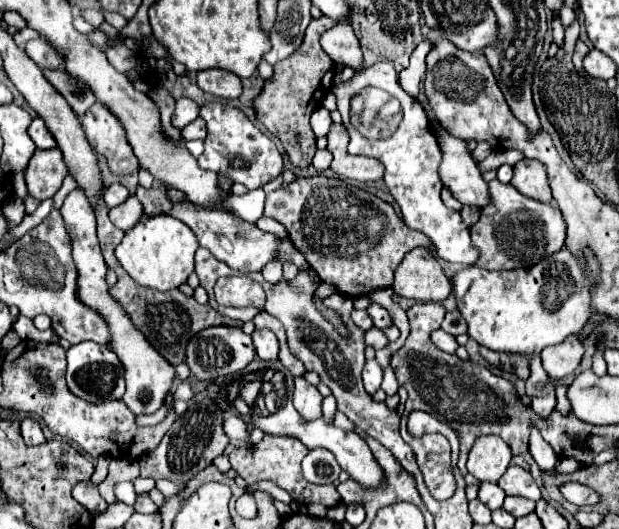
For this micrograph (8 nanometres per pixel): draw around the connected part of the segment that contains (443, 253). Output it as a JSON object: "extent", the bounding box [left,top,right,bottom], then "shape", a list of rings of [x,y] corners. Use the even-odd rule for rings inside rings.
{"extent":[332,62,477,266],"shape":[[[377,62],[375,68],[367,68],[363,72],[357,72],[349,82],[345,82],[343,86],[333,86],[332,91],[337,96],[337,108],[340,112],[343,120],[343,125],[346,130],[349,130],[349,136],[351,136],[351,142],[353,144],[359,144],[361,136],[359,132],[353,128],[350,123],[350,102],[351,98],[367,88],[367,86],[377,86],[377,88],[383,88],[387,90],[391,96],[395,96],[399,102],[401,102],[401,108],[403,108],[403,122],[399,124],[399,128],[391,134],[391,138],[385,138],[385,140],[375,140],[371,142],[369,140],[369,150],[361,150],[361,148],[355,148],[355,150],[349,150],[349,154],[355,154],[355,156],[371,156],[371,158],[377,158],[379,162],[383,162],[385,166],[385,184],[391,192],[391,196],[397,200],[399,208],[401,208],[401,216],[403,216],[403,222],[413,228],[413,230],[419,230],[423,232],[425,236],[429,236],[437,248],[437,254],[447,260],[447,262],[453,262],[453,264],[465,264],[465,266],[475,266],[477,264],[477,248],[473,248],[473,242],[471,242],[471,232],[469,232],[469,226],[463,222],[461,214],[455,212],[455,210],[449,210],[443,200],[441,200],[441,178],[437,174],[437,168],[441,164],[441,150],[439,150],[439,144],[437,144],[437,138],[431,130],[431,122],[427,118],[427,112],[423,110],[423,106],[411,98],[397,82],[397,72],[393,68],[393,64],[389,62]]]}

